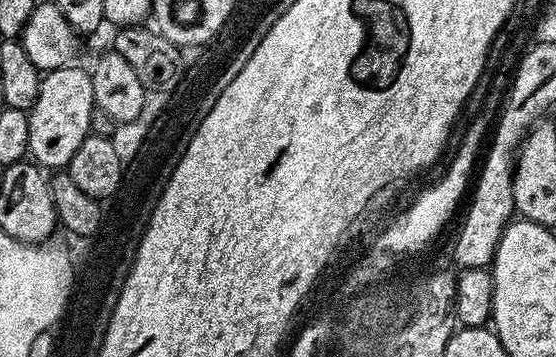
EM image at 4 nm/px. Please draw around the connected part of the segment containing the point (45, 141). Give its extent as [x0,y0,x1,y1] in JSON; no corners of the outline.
[28,65,96,168]

